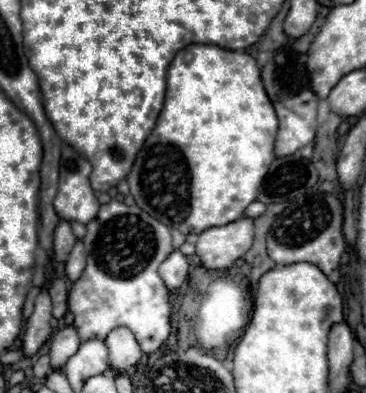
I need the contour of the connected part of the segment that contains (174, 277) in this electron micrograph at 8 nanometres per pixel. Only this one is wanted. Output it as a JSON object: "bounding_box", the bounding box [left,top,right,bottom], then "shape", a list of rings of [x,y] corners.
{"bounding_box":[158,249,188,291],"shape":[[[174,249],[174,251],[170,253],[170,257],[160,263],[158,273],[160,273],[162,281],[166,283],[166,287],[168,287],[170,291],[178,291],[180,285],[182,285],[182,283],[186,281],[186,277],[188,277],[188,261],[186,261],[186,257],[184,257],[178,249]]]}

